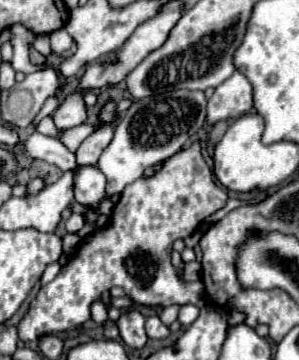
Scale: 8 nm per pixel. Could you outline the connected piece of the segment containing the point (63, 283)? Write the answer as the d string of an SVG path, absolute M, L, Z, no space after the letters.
M192 144L188 150L168 158L154 176L142 176L134 184L128 184L112 210L110 224L94 232L90 242L80 244L58 276L32 298L26 316L18 324L20 340L30 342L46 334L62 334L82 326L90 320L90 306L114 286L122 286L142 306L194 304L202 308L206 304L202 282L184 282L170 262L170 252L174 240L194 234L198 224L224 208L226 202L228 194L214 182L200 154L200 144Z

